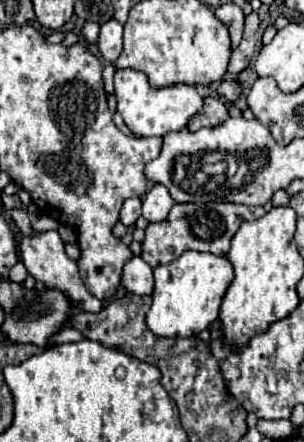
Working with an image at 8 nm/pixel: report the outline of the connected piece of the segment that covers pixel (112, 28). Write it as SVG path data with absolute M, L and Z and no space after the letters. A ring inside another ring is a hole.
M115 19L107 21L101 25L101 35L99 35L99 51L107 61L115 61L121 51L123 51L123 25Z

